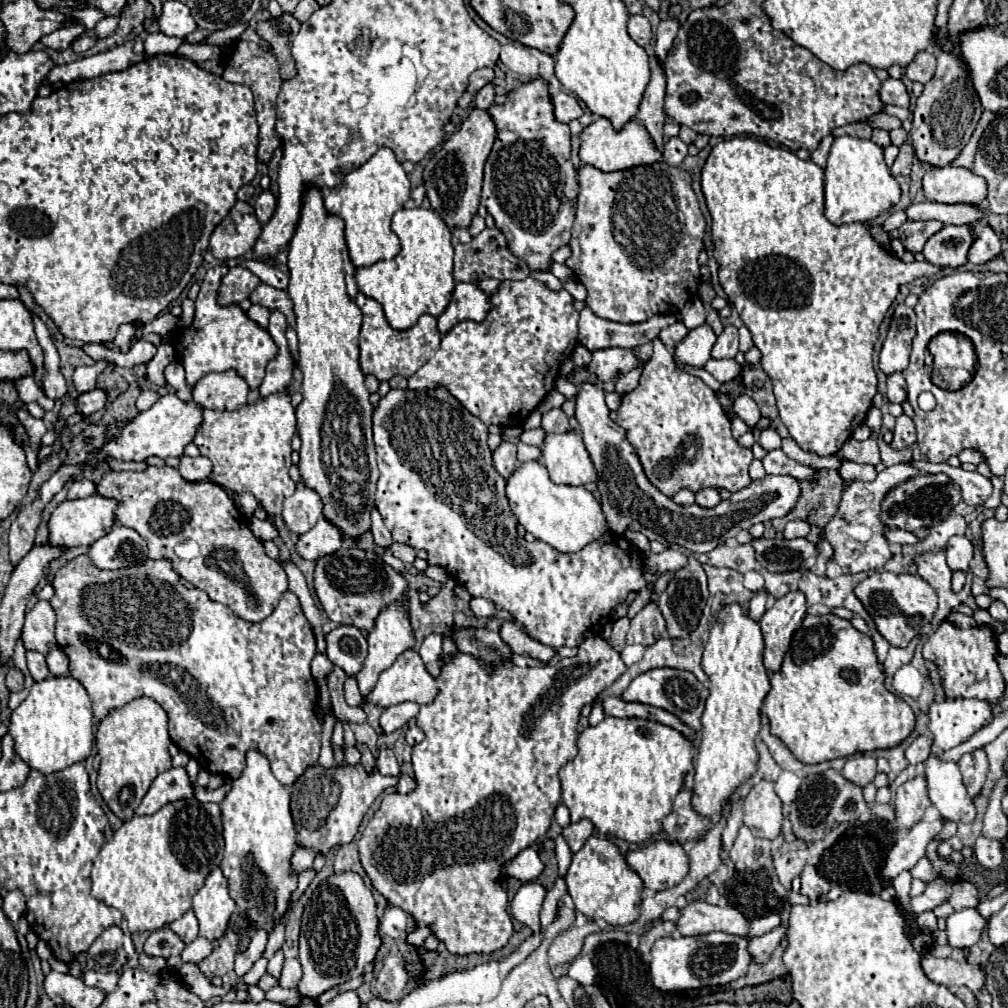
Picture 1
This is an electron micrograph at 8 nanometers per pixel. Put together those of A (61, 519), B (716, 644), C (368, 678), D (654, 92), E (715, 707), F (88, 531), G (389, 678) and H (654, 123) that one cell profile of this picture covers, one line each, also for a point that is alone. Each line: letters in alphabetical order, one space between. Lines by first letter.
A F
B E
C
D H
G

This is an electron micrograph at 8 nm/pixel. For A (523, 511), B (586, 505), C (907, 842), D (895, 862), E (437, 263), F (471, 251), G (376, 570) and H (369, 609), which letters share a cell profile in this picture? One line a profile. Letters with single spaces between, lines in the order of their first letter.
A B
C D
E
F
G H

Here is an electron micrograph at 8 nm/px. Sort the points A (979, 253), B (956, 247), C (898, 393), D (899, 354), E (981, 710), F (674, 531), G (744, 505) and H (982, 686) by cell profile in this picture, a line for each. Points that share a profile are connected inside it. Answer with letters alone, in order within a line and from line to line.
A
B
C
D
E
F G
H

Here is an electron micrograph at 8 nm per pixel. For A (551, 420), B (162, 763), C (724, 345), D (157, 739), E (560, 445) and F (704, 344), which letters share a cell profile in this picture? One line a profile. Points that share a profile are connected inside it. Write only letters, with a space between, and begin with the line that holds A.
A
B D
C
E
F

